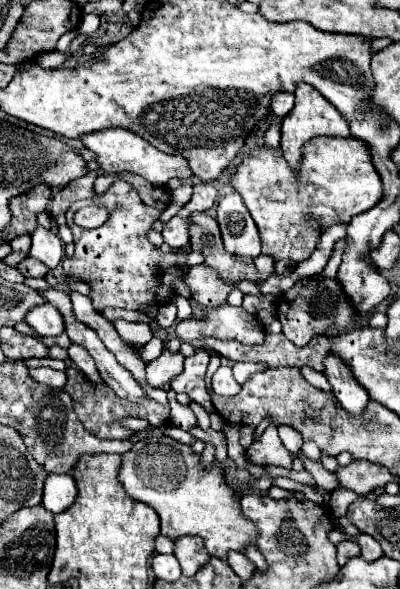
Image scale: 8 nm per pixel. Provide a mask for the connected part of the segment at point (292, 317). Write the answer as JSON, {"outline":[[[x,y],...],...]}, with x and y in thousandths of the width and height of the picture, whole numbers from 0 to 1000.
{"outline":[[[775,472],[765,479],[745,479],[705,499],[695,516],[695,543],[705,547],[705,564],[715,574],[725,574],[740,587],[765,587],[780,577],[780,570],[870,560],[895,543],[895,533],[885,530],[875,509],[855,496],[845,475]]]}

